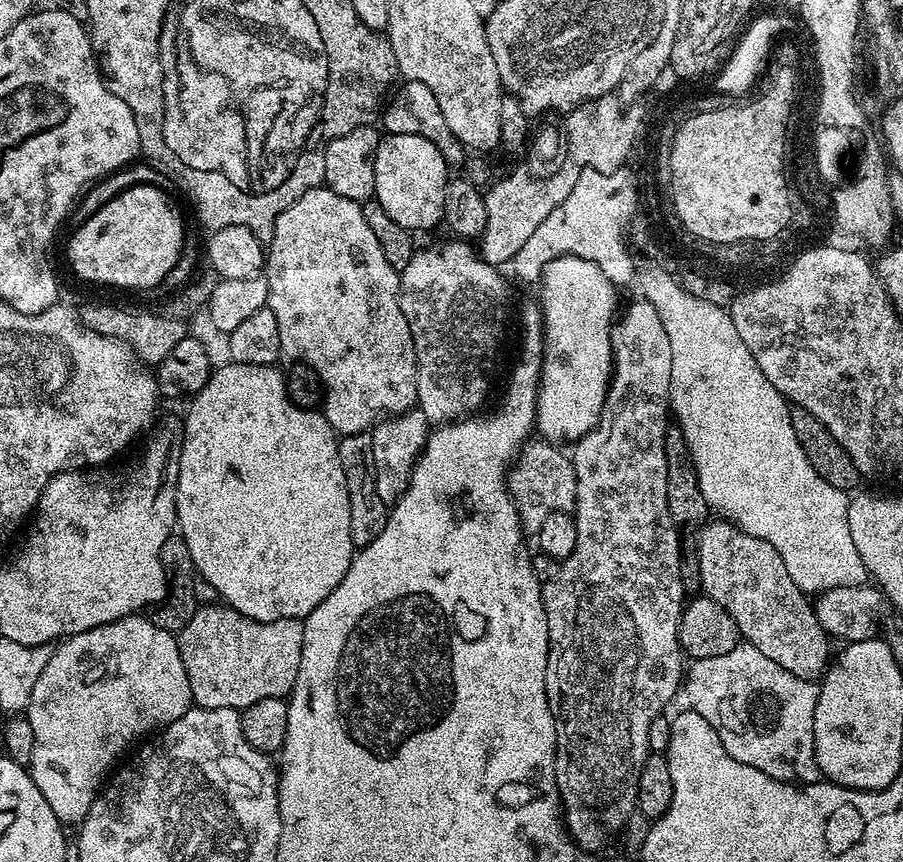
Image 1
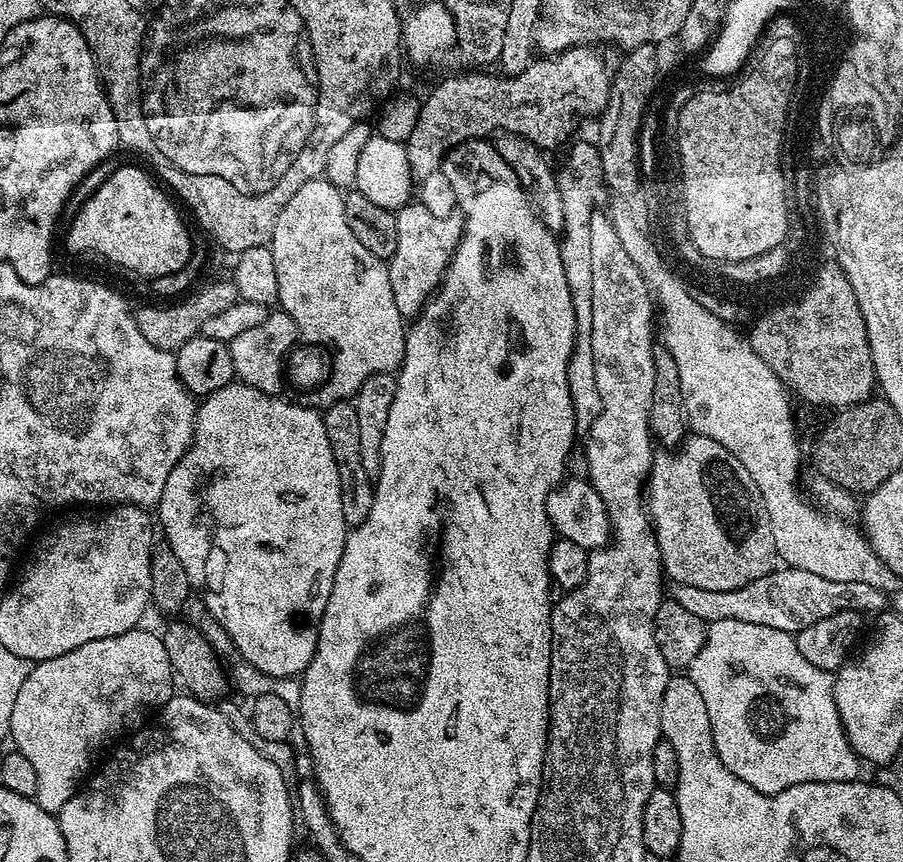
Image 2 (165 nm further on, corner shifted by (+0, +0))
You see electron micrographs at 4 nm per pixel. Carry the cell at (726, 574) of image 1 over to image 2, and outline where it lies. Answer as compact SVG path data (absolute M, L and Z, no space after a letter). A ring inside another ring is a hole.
M692 434L675 450L660 450L653 455L646 507L660 547L663 571L676 584L698 586L702 590L738 590L777 567L774 530L761 490L750 470L726 446L710 438Z

